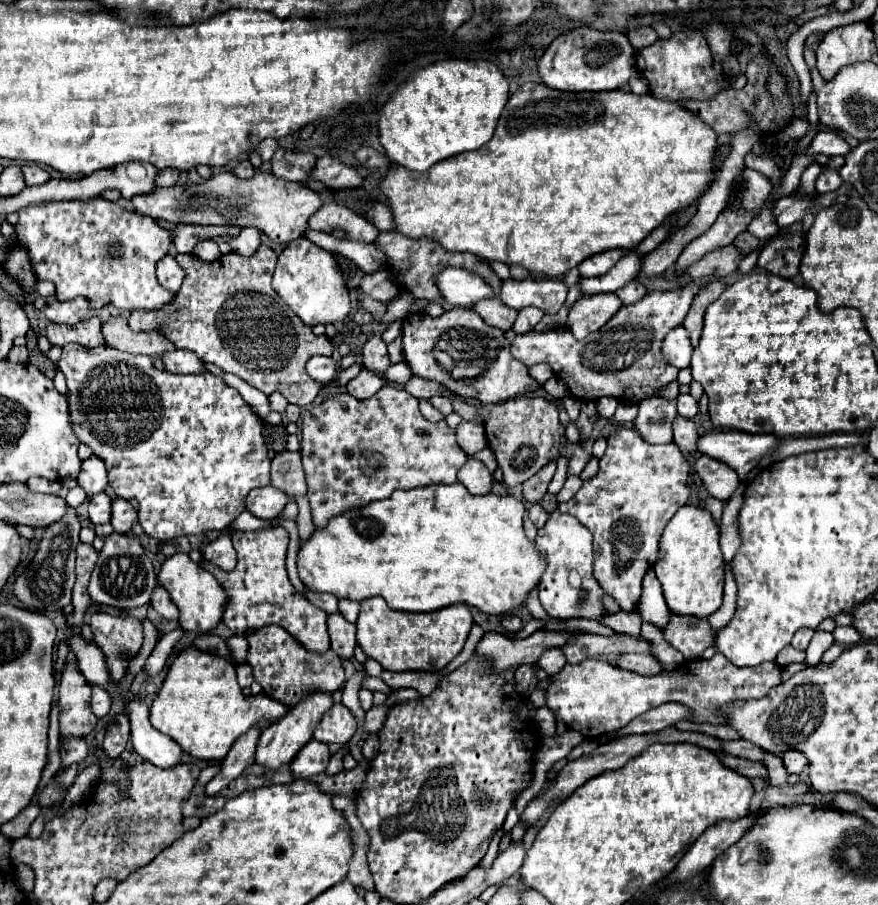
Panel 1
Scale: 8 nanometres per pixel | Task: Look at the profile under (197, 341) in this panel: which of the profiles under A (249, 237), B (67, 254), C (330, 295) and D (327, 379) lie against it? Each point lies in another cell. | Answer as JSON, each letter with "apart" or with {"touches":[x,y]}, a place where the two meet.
{"A":{"touches":[246,256]},"B":{"touches":[150,309]},"C":{"touches":[282,298]},"D":{"touches":[309,374]}}

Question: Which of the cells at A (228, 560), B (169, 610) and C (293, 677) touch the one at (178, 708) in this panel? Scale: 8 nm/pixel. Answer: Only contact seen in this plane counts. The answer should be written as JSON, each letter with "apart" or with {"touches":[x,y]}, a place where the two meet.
{"A":"apart","B":"apart","C":{"touches":[275,699]}}

